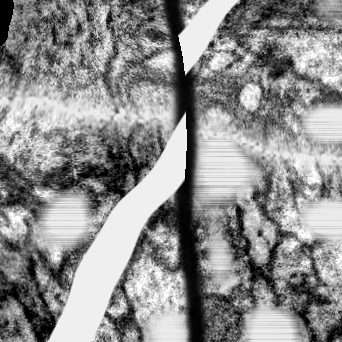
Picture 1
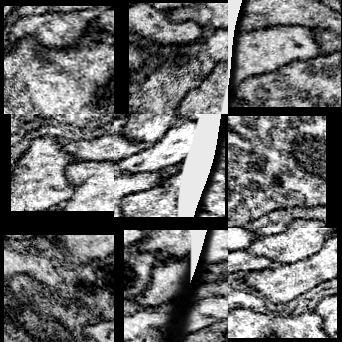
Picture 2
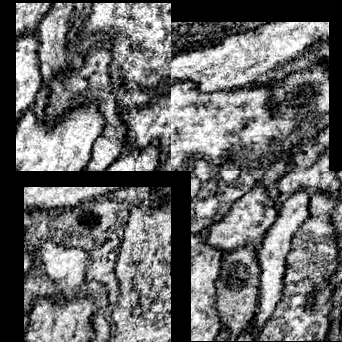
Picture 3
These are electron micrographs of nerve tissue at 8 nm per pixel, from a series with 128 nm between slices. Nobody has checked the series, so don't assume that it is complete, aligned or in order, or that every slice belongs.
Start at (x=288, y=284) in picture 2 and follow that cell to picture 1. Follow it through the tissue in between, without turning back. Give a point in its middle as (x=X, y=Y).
(x=329, y=301)

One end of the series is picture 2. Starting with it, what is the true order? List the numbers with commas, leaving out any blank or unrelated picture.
2, 1, 3

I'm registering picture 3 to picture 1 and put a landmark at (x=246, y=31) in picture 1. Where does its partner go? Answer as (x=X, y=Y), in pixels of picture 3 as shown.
(x=276, y=43)

